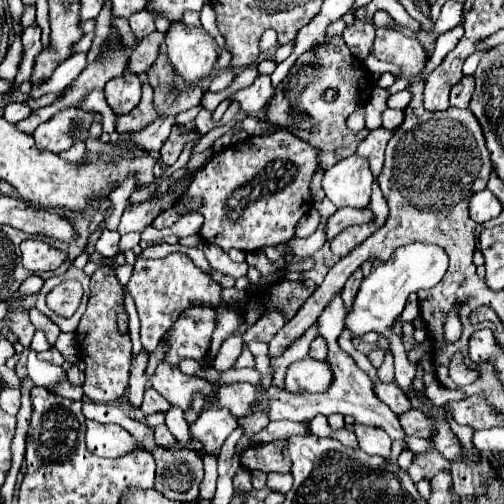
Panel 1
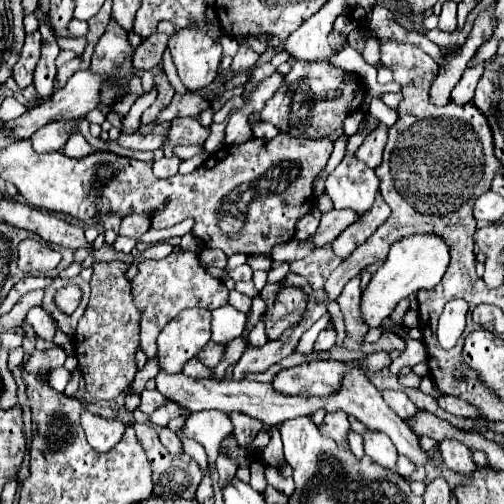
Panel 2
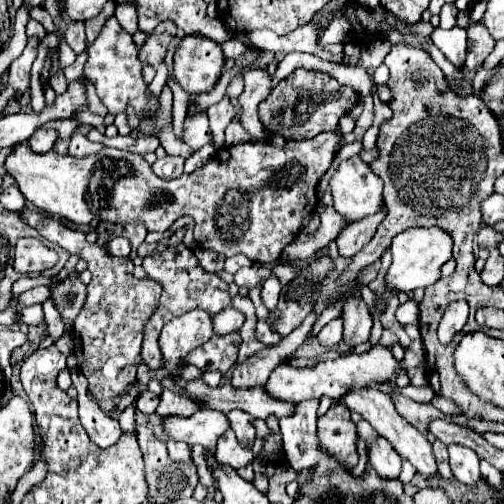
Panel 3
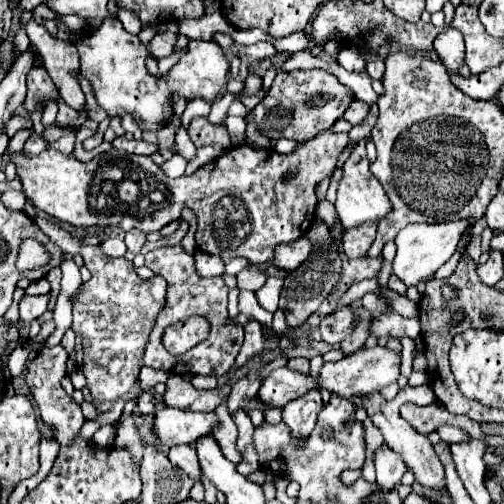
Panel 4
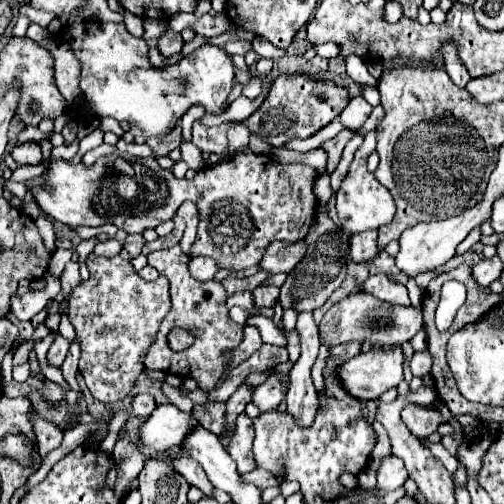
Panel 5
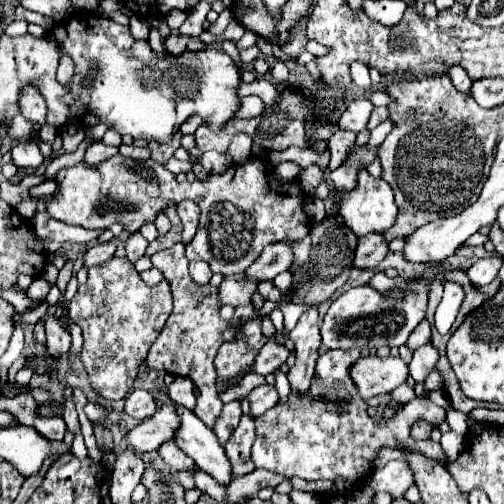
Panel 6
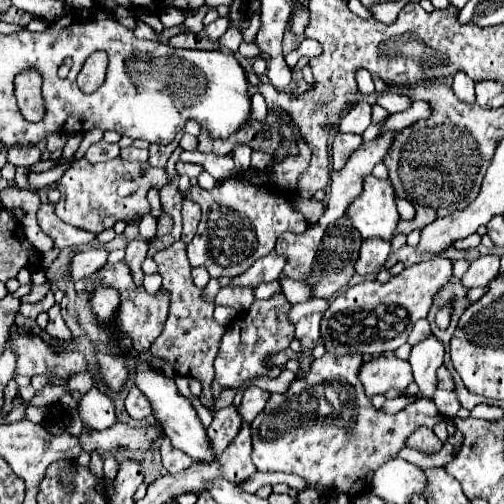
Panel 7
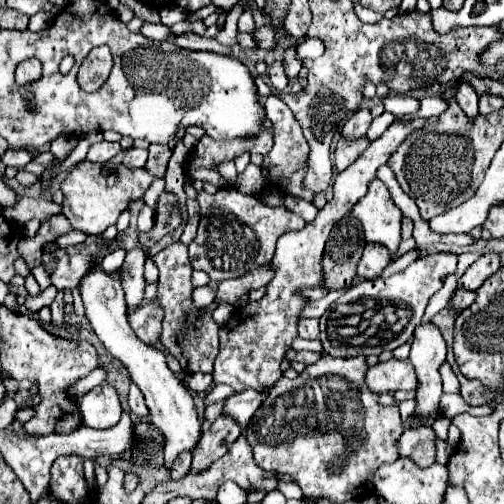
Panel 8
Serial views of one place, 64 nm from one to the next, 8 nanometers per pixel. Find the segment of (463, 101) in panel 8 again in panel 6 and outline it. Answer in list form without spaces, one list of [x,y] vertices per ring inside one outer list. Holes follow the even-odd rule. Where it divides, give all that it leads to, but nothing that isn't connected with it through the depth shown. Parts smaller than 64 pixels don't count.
[[[460,66],[448,68],[448,76],[450,76],[452,84],[456,86],[456,90],[460,90],[462,94],[470,94],[470,86],[472,86],[472,80],[470,80],[470,78],[468,78],[468,74],[464,72],[464,68],[460,68]]]

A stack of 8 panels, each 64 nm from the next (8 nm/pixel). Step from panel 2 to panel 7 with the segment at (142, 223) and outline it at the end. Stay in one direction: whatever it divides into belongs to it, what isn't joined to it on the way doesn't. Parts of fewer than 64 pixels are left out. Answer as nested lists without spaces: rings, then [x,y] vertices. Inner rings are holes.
[[[142,238],[132,240],[132,242],[128,244],[128,248],[126,248],[126,264],[130,266],[136,284],[142,284],[144,272],[142,272],[140,266],[142,266],[142,262],[144,262],[144,258],[146,258],[146,250],[148,250],[148,242],[142,240]]]

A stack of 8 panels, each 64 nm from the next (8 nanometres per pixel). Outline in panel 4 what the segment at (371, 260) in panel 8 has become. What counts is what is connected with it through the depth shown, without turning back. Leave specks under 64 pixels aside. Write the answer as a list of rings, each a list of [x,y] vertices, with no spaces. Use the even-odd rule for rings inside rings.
[[[360,224],[360,228],[350,228],[342,236],[342,248],[348,258],[362,258],[372,246],[376,236],[376,224]]]

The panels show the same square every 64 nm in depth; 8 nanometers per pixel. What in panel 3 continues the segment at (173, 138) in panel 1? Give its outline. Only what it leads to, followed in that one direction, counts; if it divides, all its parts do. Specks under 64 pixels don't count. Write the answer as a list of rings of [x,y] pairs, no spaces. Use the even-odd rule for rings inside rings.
[[[196,112],[196,114],[188,114],[184,120],[184,134],[182,134],[182,142],[186,142],[188,146],[192,146],[194,150],[202,148],[204,144],[208,144],[212,138],[210,126],[208,126],[208,116],[206,112]]]

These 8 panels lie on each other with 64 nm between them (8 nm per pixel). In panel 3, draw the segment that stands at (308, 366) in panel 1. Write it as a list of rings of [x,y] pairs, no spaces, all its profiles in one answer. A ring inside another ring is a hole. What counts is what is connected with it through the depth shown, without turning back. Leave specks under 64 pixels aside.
[[[374,346],[372,350],[364,354],[350,354],[336,360],[318,362],[310,368],[294,368],[290,364],[280,364],[276,370],[272,370],[272,376],[266,382],[266,390],[270,396],[276,396],[278,400],[290,400],[290,402],[302,402],[310,398],[334,398],[338,400],[344,396],[350,388],[362,388],[362,386],[374,386],[380,382],[388,382],[396,370],[396,358],[388,348]]]

